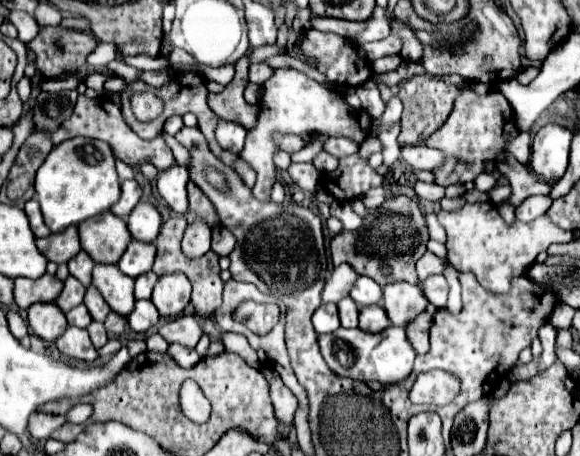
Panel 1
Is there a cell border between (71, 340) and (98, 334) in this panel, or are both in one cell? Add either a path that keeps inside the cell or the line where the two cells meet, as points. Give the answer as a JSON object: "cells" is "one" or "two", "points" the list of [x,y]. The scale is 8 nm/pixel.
{"cells":"two","points":[[87,329],[90,339],[94,344],[94,347],[96,347],[96,349],[98,350]]}

